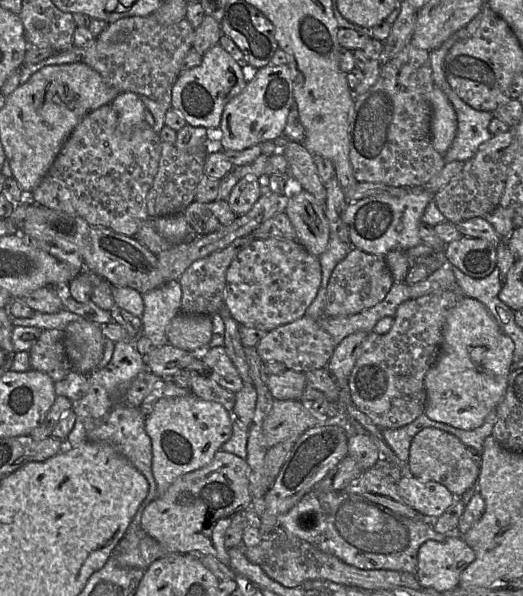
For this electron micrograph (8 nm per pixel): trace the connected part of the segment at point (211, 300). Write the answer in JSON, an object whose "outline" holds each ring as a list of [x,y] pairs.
{"outline":[[[252,234],[237,238],[226,248],[194,261],[179,277],[182,289],[180,312],[187,314],[213,315],[224,305],[226,272],[235,256],[255,238]]]}

